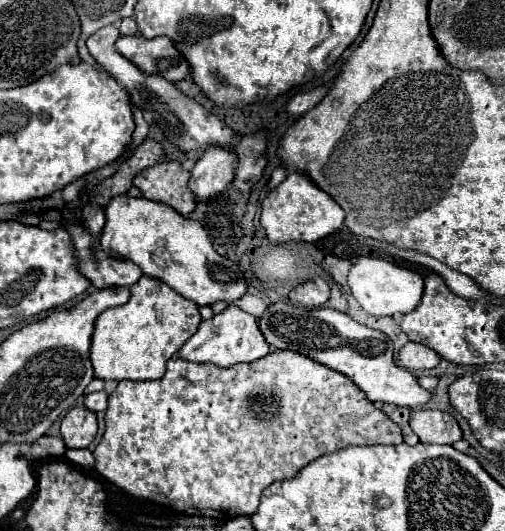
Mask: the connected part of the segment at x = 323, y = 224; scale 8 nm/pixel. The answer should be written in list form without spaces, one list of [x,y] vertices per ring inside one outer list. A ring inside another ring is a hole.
[[[303,171],[289,173],[281,185],[269,191],[261,203],[261,209],[263,209],[261,225],[271,243],[287,243],[287,241],[311,243],[337,231],[345,219],[345,213],[337,205],[337,201],[333,201],[333,197],[329,197],[325,191],[321,191]]]

